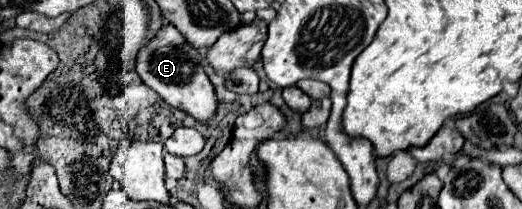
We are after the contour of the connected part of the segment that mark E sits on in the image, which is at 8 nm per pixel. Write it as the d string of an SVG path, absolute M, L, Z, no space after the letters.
M171 24L163 26L157 32L157 36L147 46L143 46L139 50L139 54L137 54L137 74L171 108L183 110L199 122L211 122L211 118L215 118L219 100L217 100L217 94L215 94L215 86L211 84L211 80L205 74L203 58L199 56L199 52L193 46L187 44L183 34L175 26L171 26Z

